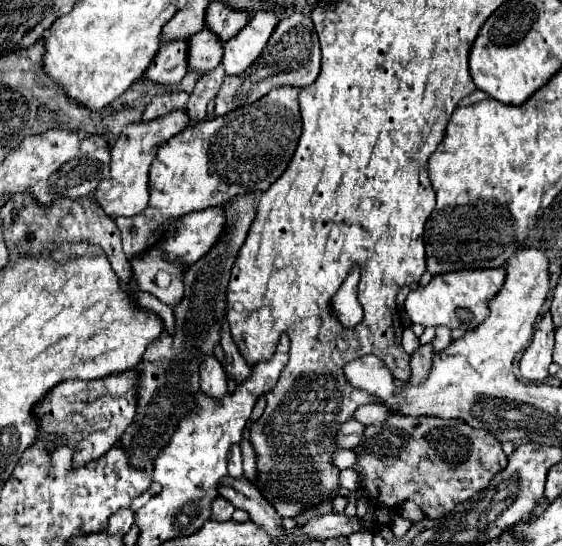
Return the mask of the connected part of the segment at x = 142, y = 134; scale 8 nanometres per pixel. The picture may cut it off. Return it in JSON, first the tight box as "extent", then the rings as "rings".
{"extent":[94,111,188,219],"rings":[[[172,111],[170,115],[164,115],[162,119],[154,119],[150,123],[132,123],[126,125],[116,143],[110,149],[110,177],[102,179],[98,187],[94,189],[94,199],[98,205],[106,211],[108,217],[116,219],[120,215],[132,217],[140,213],[148,205],[148,169],[150,163],[160,149],[170,137],[180,133],[188,125],[186,111]]]}

